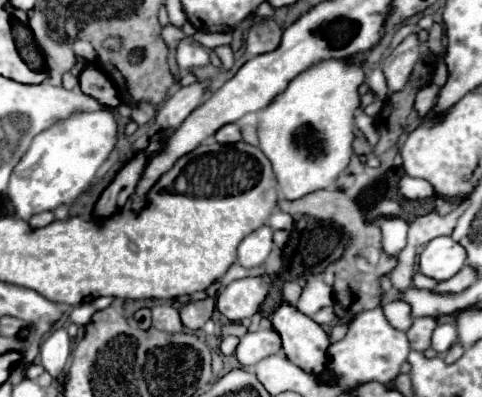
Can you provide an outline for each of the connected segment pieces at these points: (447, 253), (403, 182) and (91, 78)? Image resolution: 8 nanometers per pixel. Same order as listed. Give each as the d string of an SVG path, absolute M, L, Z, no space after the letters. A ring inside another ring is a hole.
M436 237L420 255L420 273L446 281L466 265L466 249L452 237Z
M404 175L398 183L398 189L400 193L410 199L410 201L418 201L418 199L428 199L428 197L434 197L434 189L428 181L424 179L416 179L416 177L408 177Z
M90 63L82 71L82 75L80 75L80 87L82 87L82 91L86 95L98 99L104 107L118 107L120 105L120 93L116 89L116 85L94 63Z

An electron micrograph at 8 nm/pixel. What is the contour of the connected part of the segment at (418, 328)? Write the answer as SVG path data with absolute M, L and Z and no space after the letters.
M432 317L414 319L412 327L406 331L412 349L414 351L426 351L430 347L430 337L432 337L434 329L436 329L436 319L432 319Z

